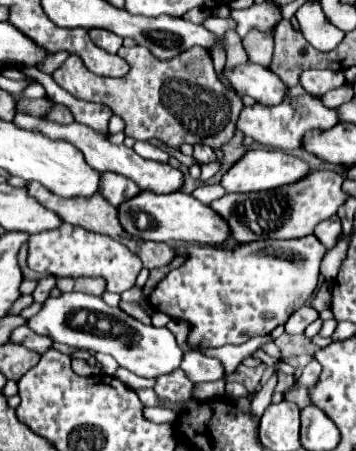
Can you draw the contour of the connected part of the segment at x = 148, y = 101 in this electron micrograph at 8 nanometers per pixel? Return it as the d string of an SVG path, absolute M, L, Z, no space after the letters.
M122 46L118 56L130 64L130 72L122 78L94 76L78 56L68 56L52 78L78 100L108 106L124 120L124 134L134 140L156 138L170 148L180 148L184 142L206 144L214 150L232 140L244 104L232 88L218 80L206 48L188 48L172 60L158 60L144 46Z

